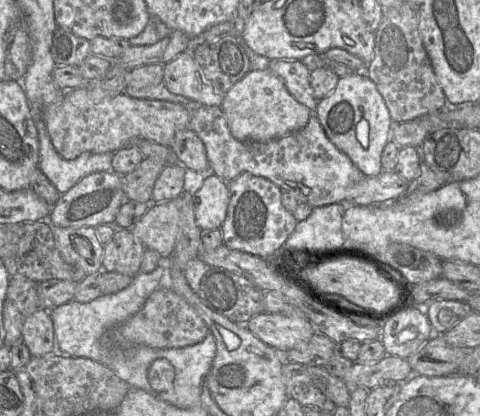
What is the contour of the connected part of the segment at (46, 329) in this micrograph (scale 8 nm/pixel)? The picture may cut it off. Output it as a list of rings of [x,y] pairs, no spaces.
[[[40,308],[24,322],[22,338],[32,356],[44,356],[53,352],[54,327],[51,311]]]

